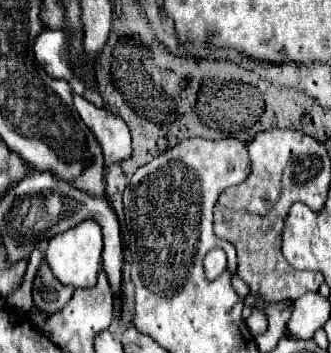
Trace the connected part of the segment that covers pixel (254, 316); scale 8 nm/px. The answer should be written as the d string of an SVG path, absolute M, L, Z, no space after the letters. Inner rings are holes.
M253 308L251 316L245 322L247 322L247 328L251 330L253 336L259 336L267 330L267 314L263 308Z

